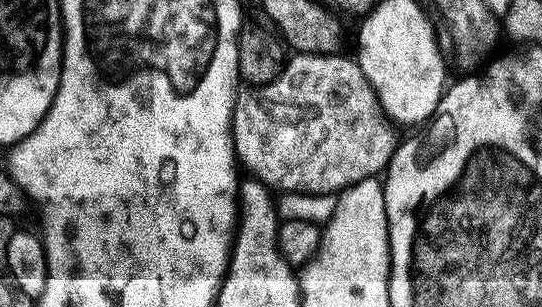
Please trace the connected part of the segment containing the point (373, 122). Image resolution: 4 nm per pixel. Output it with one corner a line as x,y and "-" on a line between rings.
300,54
286,59
282,72
269,84
258,88
243,88
236,93
235,109
231,116
231,133
235,143
236,159
248,170
252,179
258,180
264,186
275,192
290,192
293,194
335,194
342,192
347,187
357,184
366,178
373,178
382,175
386,171
387,163
395,154
397,137
395,138
396,127
392,119
383,110
382,103
379,102
375,89
369,84
369,80
361,72
358,61
354,57
343,58
344,56
328,56
325,54

